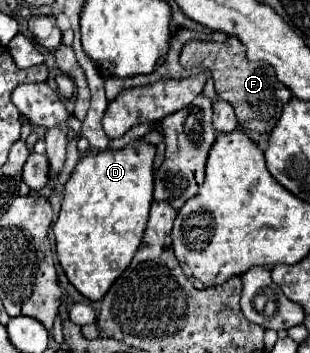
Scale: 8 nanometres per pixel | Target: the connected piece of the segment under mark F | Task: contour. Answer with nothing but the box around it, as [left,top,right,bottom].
[180,37,292,133]

